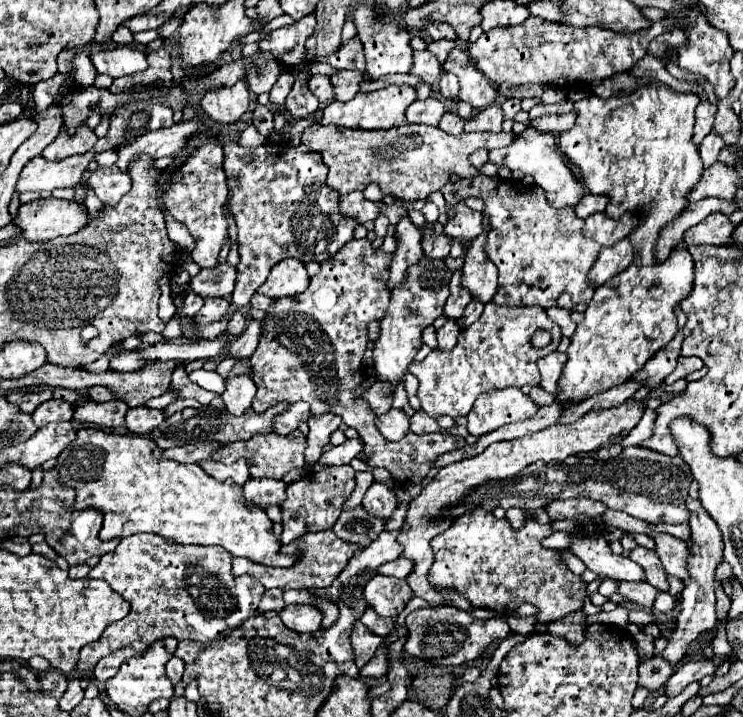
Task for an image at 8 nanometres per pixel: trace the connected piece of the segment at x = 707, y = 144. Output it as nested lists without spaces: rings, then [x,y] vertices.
[[[710,131],[710,133],[704,137],[704,141],[702,141],[700,149],[698,149],[698,151],[700,151],[700,157],[702,157],[702,161],[704,161],[704,169],[718,161],[718,153],[720,153],[722,147],[724,147],[724,139],[720,139],[718,133],[712,133],[712,131]]]

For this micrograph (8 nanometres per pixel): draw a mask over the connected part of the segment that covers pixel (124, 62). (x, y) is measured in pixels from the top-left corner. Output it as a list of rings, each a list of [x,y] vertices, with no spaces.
[[[116,47],[92,53],[92,63],[102,75],[110,75],[112,79],[140,73],[148,67],[146,53],[134,47]]]

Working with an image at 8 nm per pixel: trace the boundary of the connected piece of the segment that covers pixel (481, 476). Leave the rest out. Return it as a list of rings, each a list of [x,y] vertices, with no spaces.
[[[628,399],[626,403],[612,407],[612,409],[592,409],[588,411],[584,417],[580,417],[574,423],[568,425],[550,425],[534,435],[528,437],[520,437],[520,439],[512,439],[512,441],[500,441],[500,443],[492,443],[490,447],[486,447],[484,453],[470,457],[470,459],[462,459],[458,463],[446,465],[440,469],[440,473],[424,485],[420,497],[412,499],[410,507],[408,507],[408,515],[406,521],[410,523],[410,531],[400,533],[398,541],[404,547],[404,557],[408,557],[410,561],[414,561],[414,571],[408,575],[408,585],[414,591],[414,595],[426,599],[428,603],[438,603],[440,599],[452,599],[454,607],[466,609],[468,613],[472,613],[472,605],[468,601],[464,601],[458,593],[450,593],[450,591],[436,591],[432,589],[432,585],[426,581],[428,579],[428,571],[432,567],[434,561],[434,553],[430,547],[430,541],[440,535],[448,525],[444,525],[444,521],[440,521],[440,525],[432,525],[432,521],[426,519],[426,515],[432,513],[440,513],[440,509],[444,509],[446,501],[458,501],[460,497],[464,497],[464,493],[468,493],[468,489],[472,489],[472,485],[480,485],[484,481],[502,481],[506,477],[514,477],[516,473],[520,473],[524,467],[528,467],[534,461],[544,461],[544,463],[562,463],[566,457],[570,455],[578,455],[578,453],[590,453],[596,451],[600,447],[608,447],[612,445],[618,437],[628,435],[638,421],[642,419],[646,409],[646,399]]]

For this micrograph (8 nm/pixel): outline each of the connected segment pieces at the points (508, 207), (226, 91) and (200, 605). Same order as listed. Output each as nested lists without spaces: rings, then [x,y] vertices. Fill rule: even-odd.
[[[476,175],[476,177],[466,177],[460,183],[448,183],[442,189],[442,195],[446,197],[447,218],[454,217],[454,205],[464,199],[464,197],[480,197],[484,201],[484,217],[488,217],[488,233],[486,233],[486,245],[484,251],[490,257],[490,261],[498,267],[498,283],[500,289],[494,297],[496,305],[506,305],[506,307],[556,307],[558,297],[562,293],[568,293],[572,297],[572,303],[590,303],[596,287],[588,281],[588,271],[594,265],[600,245],[596,241],[586,239],[582,235],[584,221],[576,217],[574,209],[552,209],[548,201],[544,201],[544,191],[538,185],[522,185],[522,183],[512,183],[504,181],[500,177],[486,177],[486,175]]]
[[[236,81],[232,87],[206,91],[200,105],[212,121],[236,123],[246,113],[248,103],[250,103],[250,93],[246,81]]]
[[[138,533],[126,537],[118,547],[100,557],[100,563],[88,577],[104,579],[130,603],[130,615],[124,621],[108,625],[96,643],[80,649],[78,673],[92,673],[100,657],[134,641],[152,643],[174,637],[178,641],[216,641],[240,627],[258,609],[264,585],[254,577],[234,577],[232,555],[226,549],[200,545],[170,545],[154,534]]]

